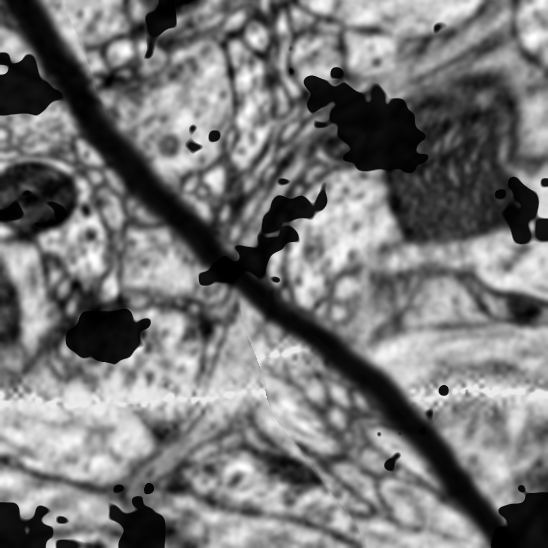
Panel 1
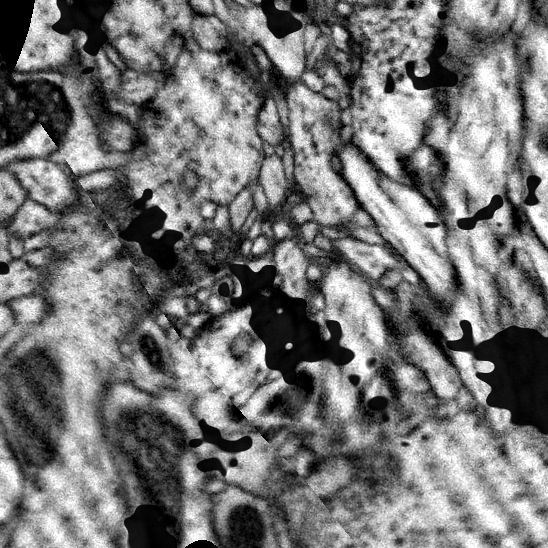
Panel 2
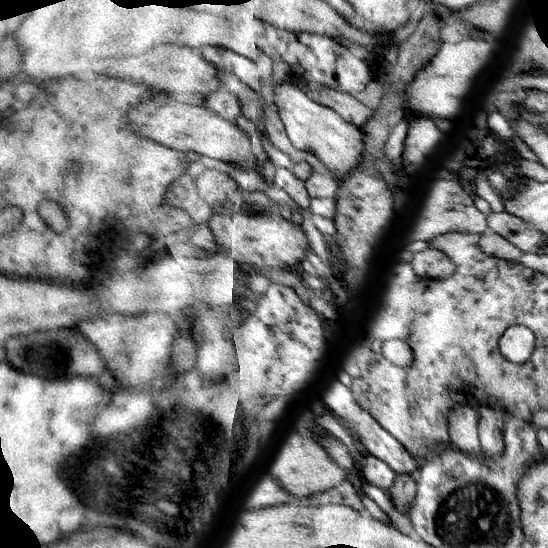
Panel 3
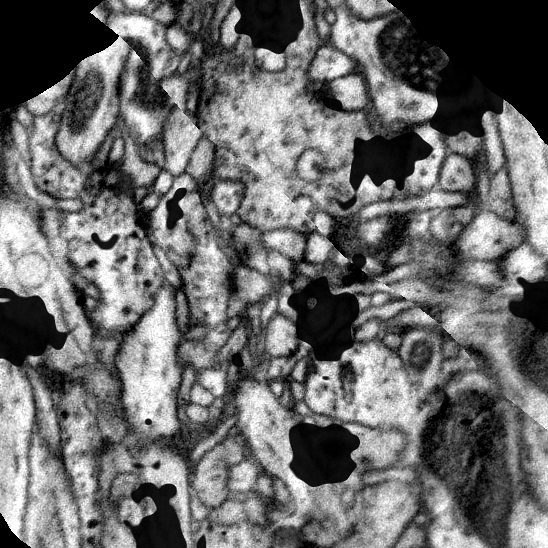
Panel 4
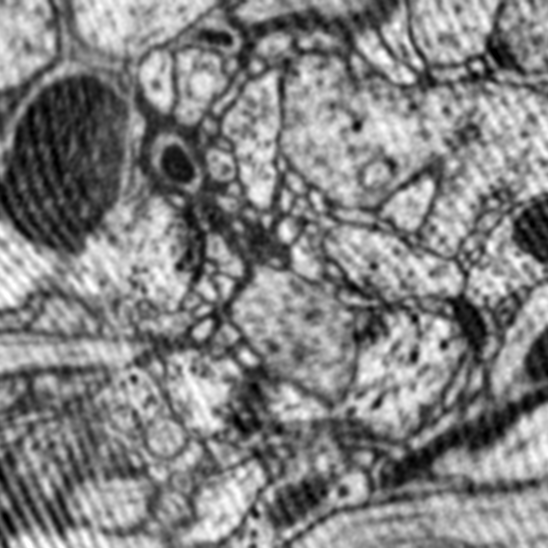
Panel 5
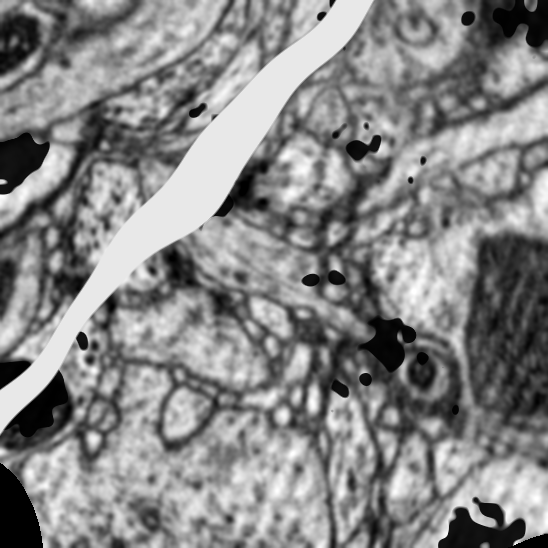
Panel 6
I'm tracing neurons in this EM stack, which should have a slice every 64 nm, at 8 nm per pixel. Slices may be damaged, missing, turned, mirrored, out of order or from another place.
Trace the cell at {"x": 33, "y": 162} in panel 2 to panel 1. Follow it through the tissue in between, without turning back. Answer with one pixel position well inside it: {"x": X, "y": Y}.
{"x": 254, "y": 116}

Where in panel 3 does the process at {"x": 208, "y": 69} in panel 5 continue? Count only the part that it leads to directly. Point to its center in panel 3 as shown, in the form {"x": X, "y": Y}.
{"x": 305, "y": 467}

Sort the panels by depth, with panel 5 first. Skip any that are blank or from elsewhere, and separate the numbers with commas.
5, 6, 1, 3, 4, 2

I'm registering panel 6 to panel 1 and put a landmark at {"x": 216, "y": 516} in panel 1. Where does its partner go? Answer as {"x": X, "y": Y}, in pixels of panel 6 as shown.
{"x": 135, "y": 69}

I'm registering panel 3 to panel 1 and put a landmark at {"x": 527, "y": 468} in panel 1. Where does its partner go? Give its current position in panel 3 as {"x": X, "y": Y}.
{"x": 11, "y": 189}

